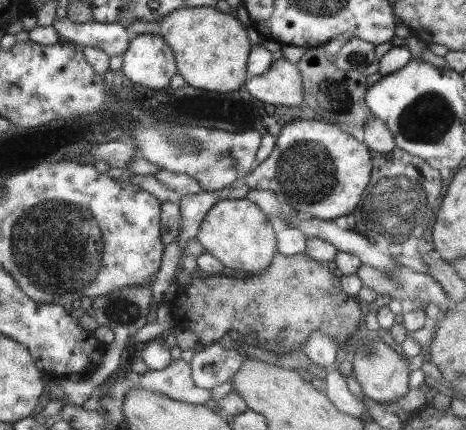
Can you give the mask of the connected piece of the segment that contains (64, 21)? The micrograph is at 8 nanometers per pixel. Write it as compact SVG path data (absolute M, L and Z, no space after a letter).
M65 16L61 19L51 20L51 26L62 39L72 41L76 46L97 47L104 51L108 57L124 55L130 37L126 28L117 21L80 23Z

